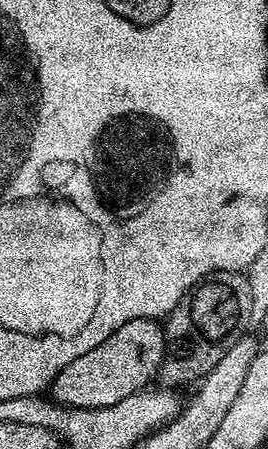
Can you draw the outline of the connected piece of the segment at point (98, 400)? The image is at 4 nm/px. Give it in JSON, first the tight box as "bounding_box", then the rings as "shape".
{"bounding_box":[51,317,165,409],"shape":[[[152,317],[131,319],[131,323],[123,323],[119,331],[103,339],[99,347],[87,351],[87,355],[79,355],[79,359],[67,363],[67,367],[59,371],[51,386],[52,400],[76,409],[111,407],[119,403],[119,399],[127,399],[127,395],[135,395],[146,388],[152,382],[149,380],[160,374],[163,358],[165,330],[162,322]]]}

